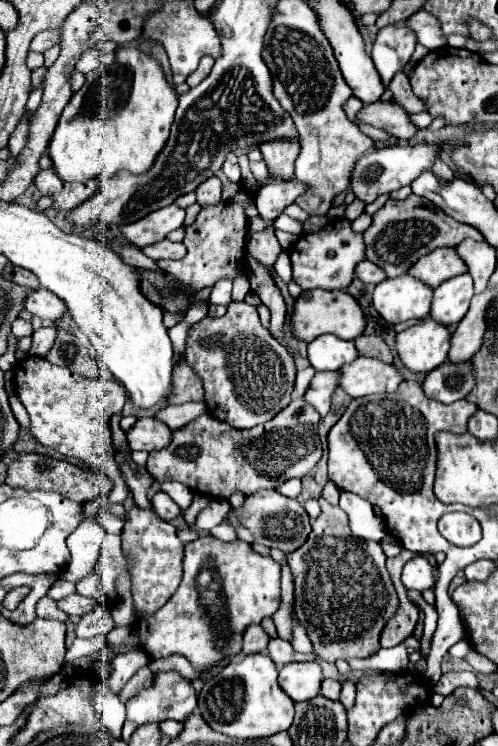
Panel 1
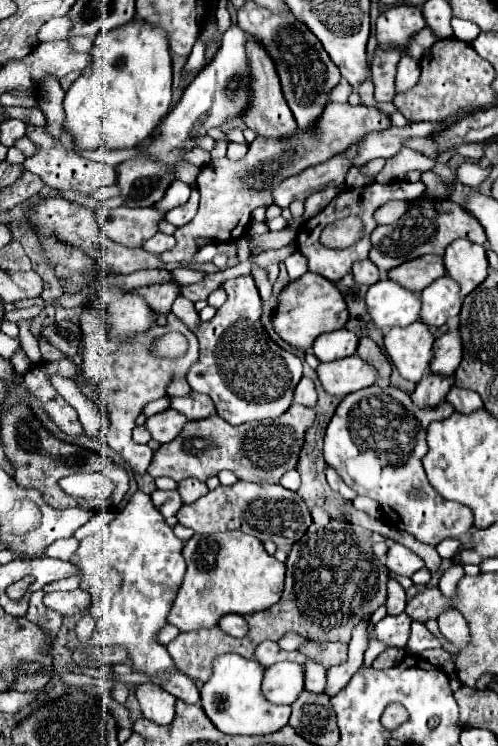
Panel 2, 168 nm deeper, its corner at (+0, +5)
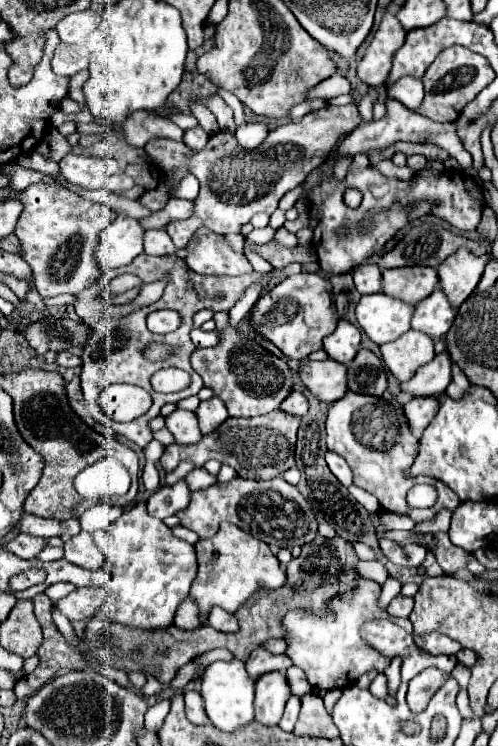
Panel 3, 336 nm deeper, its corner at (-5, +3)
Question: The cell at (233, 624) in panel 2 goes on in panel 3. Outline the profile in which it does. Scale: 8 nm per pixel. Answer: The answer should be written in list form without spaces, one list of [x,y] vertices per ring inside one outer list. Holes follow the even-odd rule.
[[[214,606],[210,610],[210,626],[220,630],[220,632],[236,632],[238,630],[238,622],[236,622],[236,616]]]

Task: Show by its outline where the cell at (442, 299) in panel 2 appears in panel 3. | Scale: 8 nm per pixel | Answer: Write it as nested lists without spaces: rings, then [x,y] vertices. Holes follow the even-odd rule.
[[[434,290],[426,300],[416,304],[412,316],[412,330],[428,334],[432,340],[436,340],[450,330],[454,316],[456,310],[450,306],[450,302],[446,302],[444,294],[440,294],[440,290]]]

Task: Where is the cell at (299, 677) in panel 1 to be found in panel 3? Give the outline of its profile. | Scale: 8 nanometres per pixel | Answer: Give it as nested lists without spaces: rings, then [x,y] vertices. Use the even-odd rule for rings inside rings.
[[[268,672],[256,680],[254,718],[264,726],[276,726],[282,718],[290,688],[284,672]]]

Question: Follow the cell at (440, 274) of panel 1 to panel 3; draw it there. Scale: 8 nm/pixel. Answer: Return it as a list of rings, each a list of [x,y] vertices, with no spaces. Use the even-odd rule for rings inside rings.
[[[384,268],[382,270],[382,292],[398,298],[406,304],[418,304],[434,292],[438,284],[434,268]]]

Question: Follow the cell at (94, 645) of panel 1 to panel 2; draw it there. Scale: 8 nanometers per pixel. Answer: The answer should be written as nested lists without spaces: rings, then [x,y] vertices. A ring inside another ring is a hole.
[[[135,492],[127,506],[117,514],[111,522],[111,538],[109,538],[109,560],[107,566],[115,568],[123,576],[123,586],[119,594],[113,598],[113,606],[97,622],[97,628],[89,640],[91,646],[127,646],[133,658],[133,670],[143,672],[153,678],[161,678],[161,688],[185,704],[199,702],[199,690],[195,682],[183,674],[167,648],[155,640],[155,634],[167,624],[167,612],[175,600],[175,592],[179,590],[185,574],[185,560],[181,556],[185,542],[179,540],[171,526],[167,526],[161,512],[155,508],[151,496],[143,492]]]

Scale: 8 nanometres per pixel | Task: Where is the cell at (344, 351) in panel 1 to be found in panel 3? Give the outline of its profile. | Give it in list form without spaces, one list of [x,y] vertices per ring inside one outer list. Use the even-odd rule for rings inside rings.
[[[338,320],[336,330],[324,338],[324,350],[336,362],[348,364],[360,348],[360,330],[348,320]]]

